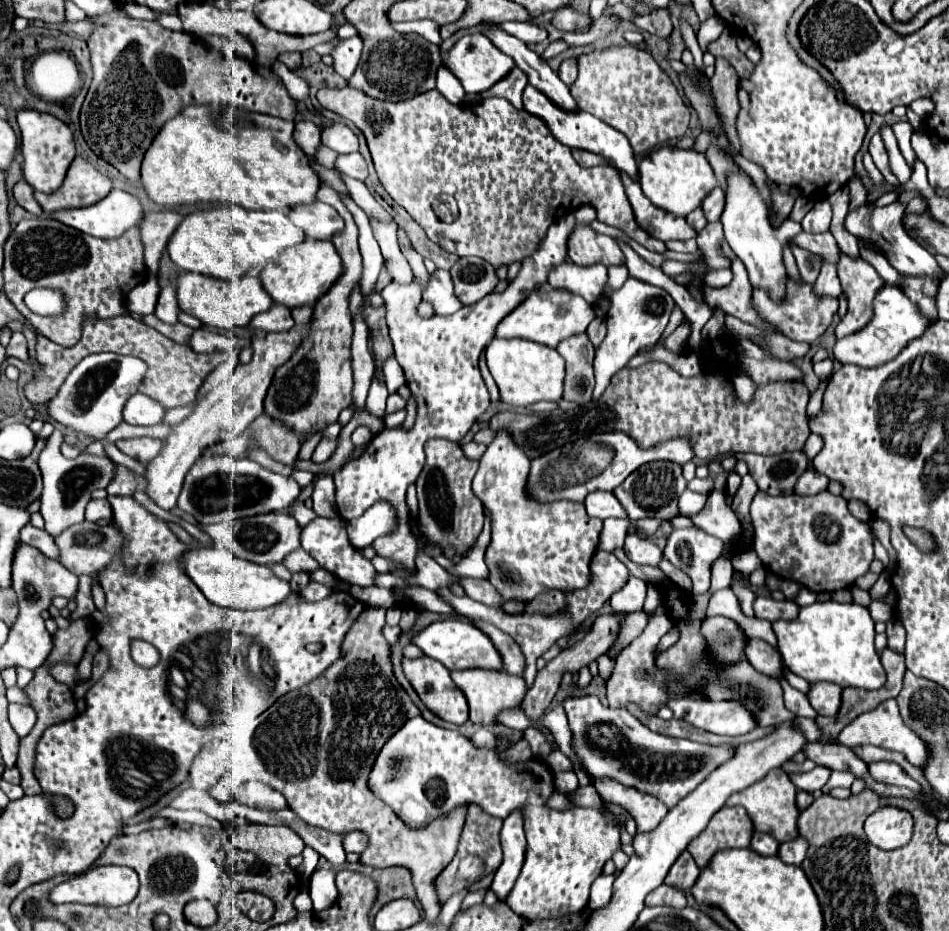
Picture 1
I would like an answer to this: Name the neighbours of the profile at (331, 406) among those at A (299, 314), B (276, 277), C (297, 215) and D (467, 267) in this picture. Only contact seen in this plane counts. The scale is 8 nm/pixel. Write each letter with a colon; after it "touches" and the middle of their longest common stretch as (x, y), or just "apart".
A: touches (311, 314)
B: touches (339, 275)
C: touches (337, 212)
D: apart

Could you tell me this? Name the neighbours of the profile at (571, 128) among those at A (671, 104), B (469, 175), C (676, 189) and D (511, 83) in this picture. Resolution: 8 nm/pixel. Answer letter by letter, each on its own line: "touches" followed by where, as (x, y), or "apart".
A: touches (613, 128)
B: touches (547, 128)
C: touches (637, 169)
D: touches (522, 96)

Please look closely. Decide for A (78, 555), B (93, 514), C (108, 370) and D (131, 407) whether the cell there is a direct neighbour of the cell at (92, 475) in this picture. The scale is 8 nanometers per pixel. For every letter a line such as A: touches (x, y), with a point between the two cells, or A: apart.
A: touches (67, 527)
B: touches (84, 509)
C: touches (111, 459)
D: apart

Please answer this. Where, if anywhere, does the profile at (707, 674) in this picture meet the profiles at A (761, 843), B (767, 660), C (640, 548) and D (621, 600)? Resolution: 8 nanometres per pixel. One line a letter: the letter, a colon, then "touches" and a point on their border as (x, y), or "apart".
A: apart
B: touches (758, 670)
C: touches (636, 562)
D: touches (639, 578)

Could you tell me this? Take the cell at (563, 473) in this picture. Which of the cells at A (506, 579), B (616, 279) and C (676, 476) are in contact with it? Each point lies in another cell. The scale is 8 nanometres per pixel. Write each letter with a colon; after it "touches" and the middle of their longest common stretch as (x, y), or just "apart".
A: touches (545, 501)
B: apart
C: touches (647, 463)

